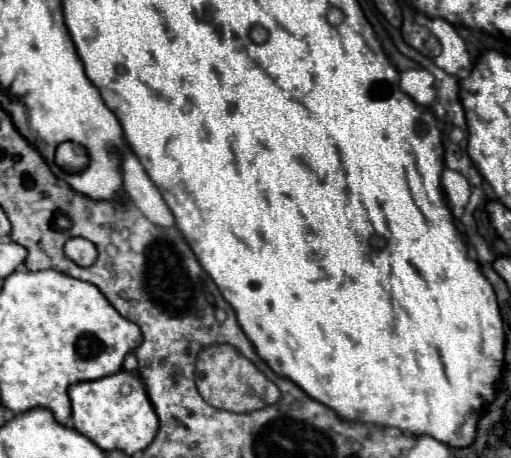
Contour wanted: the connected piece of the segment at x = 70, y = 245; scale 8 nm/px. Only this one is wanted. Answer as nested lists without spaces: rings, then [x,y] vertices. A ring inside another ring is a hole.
[[[72,237],[66,241],[64,245],[64,255],[74,261],[76,265],[80,267],[88,267],[96,261],[96,247],[88,241],[88,239],[82,239],[82,237]]]

